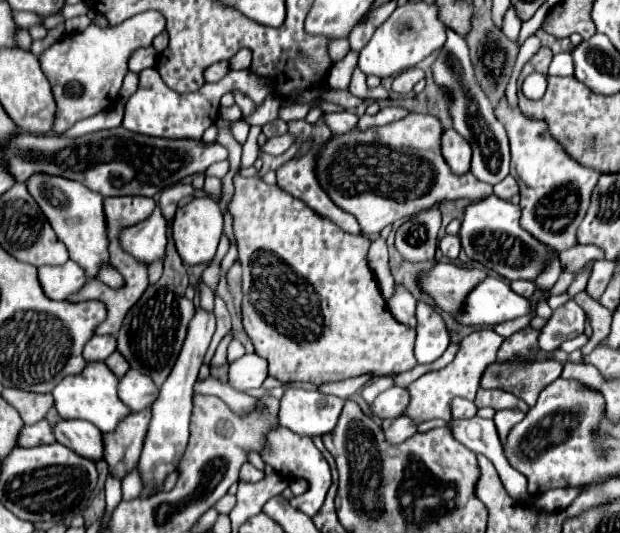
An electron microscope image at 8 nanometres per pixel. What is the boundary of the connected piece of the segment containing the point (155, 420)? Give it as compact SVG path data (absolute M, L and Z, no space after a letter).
M198 309L190 327L188 327L188 335L186 335L184 347L180 351L180 357L178 357L172 373L168 375L166 383L162 385L158 399L154 401L152 421L150 421L148 435L144 439L144 449L142 449L140 463L138 463L138 469L140 469L142 479L144 479L144 491L142 491L144 497L152 495L154 485L160 485L168 473L176 471L176 463L180 461L180 455L184 453L184 447L188 445L188 419L192 415L190 413L192 411L190 409L192 387L198 379L198 369L204 361L204 355L208 351L214 329L216 329L214 313L206 313L204 309Z

